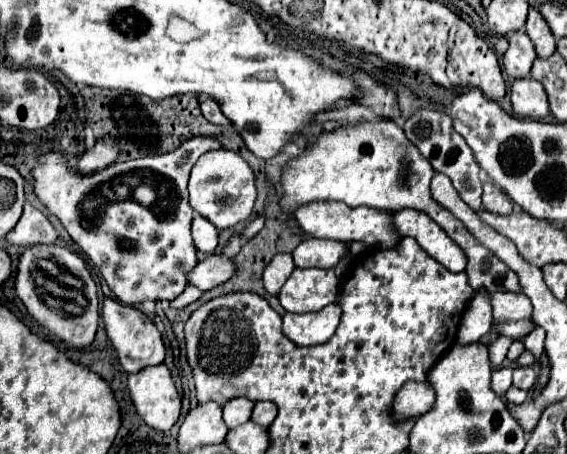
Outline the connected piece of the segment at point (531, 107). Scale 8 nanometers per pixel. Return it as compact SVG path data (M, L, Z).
M529 76L513 82L513 86L511 86L511 104L513 104L513 112L519 118L541 120L541 118L547 118L551 114L549 104L547 104L545 88Z

